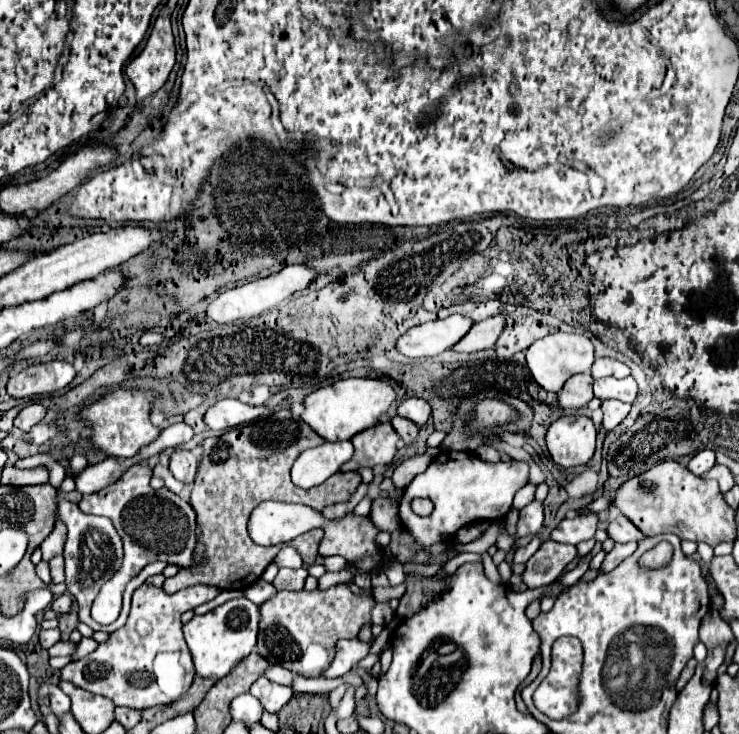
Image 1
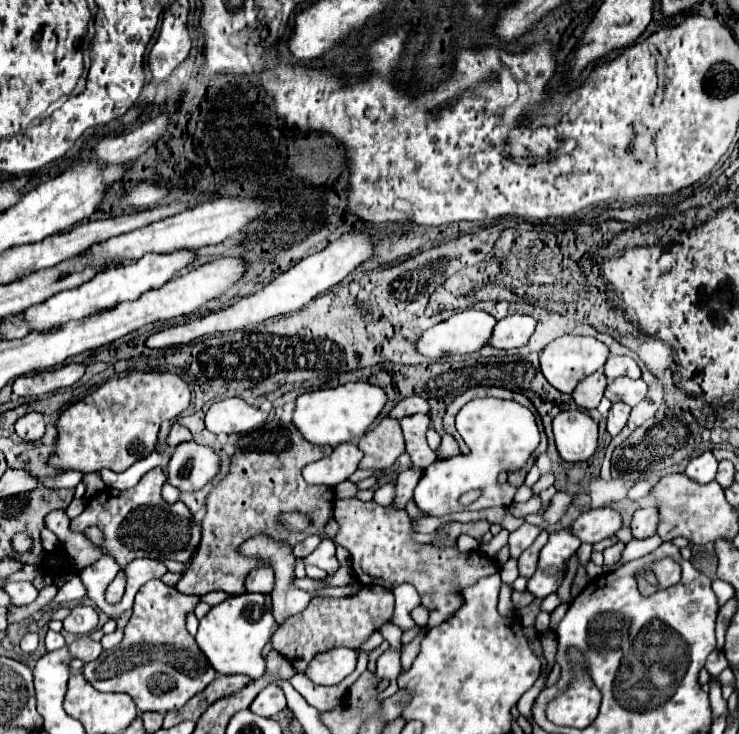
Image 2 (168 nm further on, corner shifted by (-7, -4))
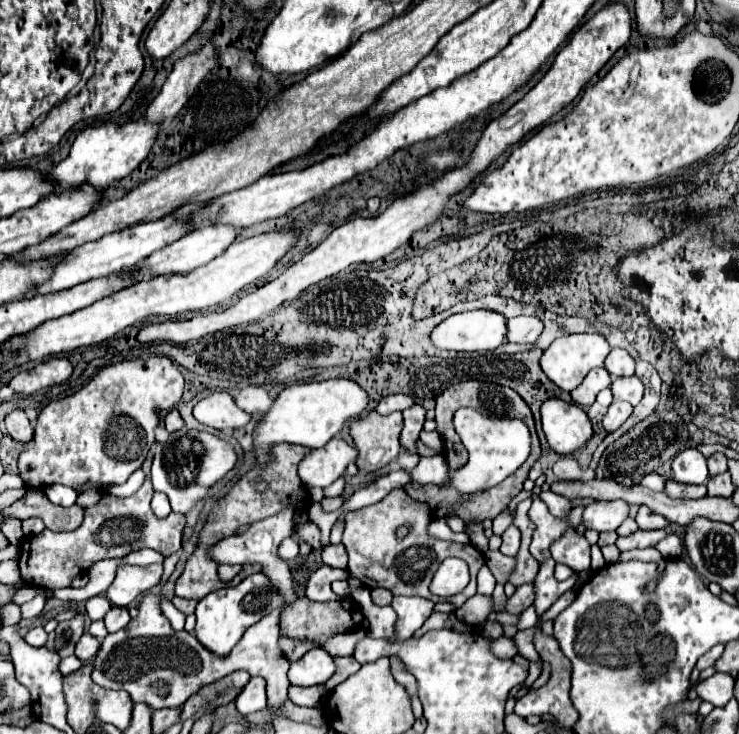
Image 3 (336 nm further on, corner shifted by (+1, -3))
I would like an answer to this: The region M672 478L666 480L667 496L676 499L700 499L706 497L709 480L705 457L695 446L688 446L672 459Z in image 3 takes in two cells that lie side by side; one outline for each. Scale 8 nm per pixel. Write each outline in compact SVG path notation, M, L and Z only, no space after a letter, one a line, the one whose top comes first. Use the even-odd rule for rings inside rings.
M688 446L672 459L672 479L685 484L707 484L708 465L705 457L695 446Z
M672 478L666 480L665 493L676 499L700 499L706 497L706 484L694 485L679 483Z

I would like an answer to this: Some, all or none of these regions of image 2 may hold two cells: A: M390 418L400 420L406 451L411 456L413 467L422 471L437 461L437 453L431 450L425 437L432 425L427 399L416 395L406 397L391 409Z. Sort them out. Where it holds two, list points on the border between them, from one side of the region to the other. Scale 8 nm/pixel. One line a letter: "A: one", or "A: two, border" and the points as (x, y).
A: two, border (429, 415), (426, 413), (414, 413), (406, 415), (400, 421)

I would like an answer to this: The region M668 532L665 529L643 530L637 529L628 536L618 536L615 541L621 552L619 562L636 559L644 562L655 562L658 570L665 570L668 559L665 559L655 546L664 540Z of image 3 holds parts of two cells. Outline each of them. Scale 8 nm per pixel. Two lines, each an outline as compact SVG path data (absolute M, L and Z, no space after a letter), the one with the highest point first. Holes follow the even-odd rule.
M637 529L635 533L628 536L618 536L615 545L620 552L626 552L635 549L644 549L657 546L664 540L668 532L665 529L643 530Z
M655 546L621 552L619 562L631 559L644 562L655 562L655 564L658 565L658 570L660 571L665 570L666 563L668 561L668 559L665 559L665 557L663 557L663 555L661 555L661 553L655 549Z

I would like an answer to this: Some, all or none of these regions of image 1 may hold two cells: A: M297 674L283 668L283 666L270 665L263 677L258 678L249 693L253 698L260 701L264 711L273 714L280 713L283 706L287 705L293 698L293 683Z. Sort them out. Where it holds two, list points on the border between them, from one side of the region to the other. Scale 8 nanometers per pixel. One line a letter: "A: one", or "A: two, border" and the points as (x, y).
A: two, border (263, 677), (267, 677), (271, 681), (276, 681), (292, 689)

